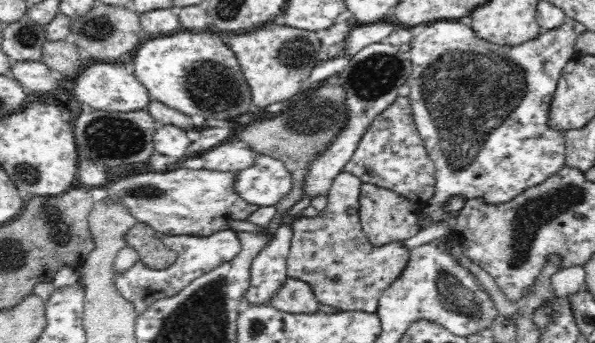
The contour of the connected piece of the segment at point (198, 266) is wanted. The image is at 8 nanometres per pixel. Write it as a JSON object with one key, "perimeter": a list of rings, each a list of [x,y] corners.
{"perimeter":[[[225,229],[209,236],[190,235],[163,235],[162,240],[169,249],[177,254],[175,264],[166,269],[152,270],[148,268],[142,261],[134,263],[134,267],[123,272],[114,271],[114,283],[118,293],[124,297],[126,301],[133,303],[136,313],[144,313],[146,307],[158,298],[172,297],[176,293],[180,293],[182,289],[188,287],[194,279],[218,268],[224,263],[235,259],[241,251],[240,240],[238,234],[233,230]]]}

